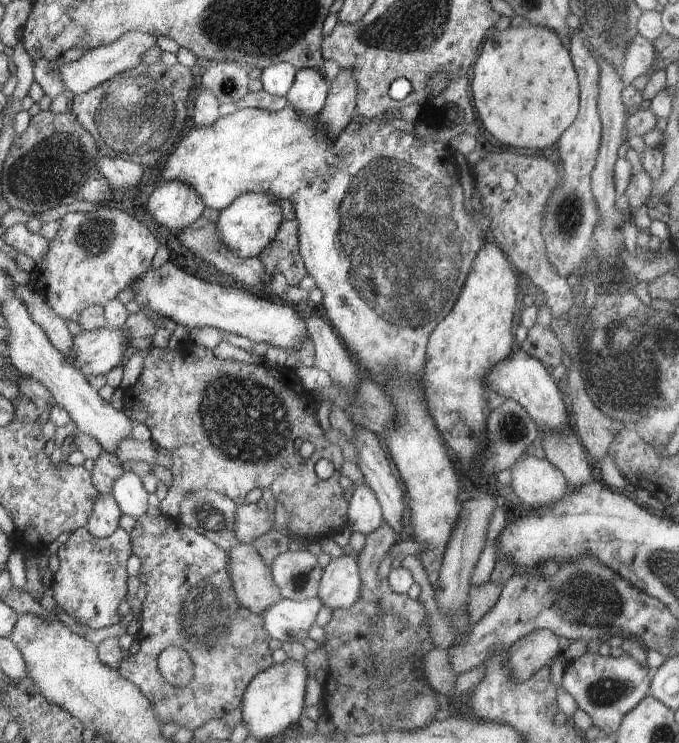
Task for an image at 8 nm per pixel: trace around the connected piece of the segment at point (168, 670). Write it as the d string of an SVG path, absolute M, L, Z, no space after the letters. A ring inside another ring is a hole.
M171 645L160 655L160 672L174 687L188 687L195 676L195 665L186 650Z

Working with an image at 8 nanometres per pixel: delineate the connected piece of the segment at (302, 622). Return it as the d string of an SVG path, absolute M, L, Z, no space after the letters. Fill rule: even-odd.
M319 597L306 601L279 599L268 606L261 618L270 639L283 642L302 643L309 636L309 630L315 624L316 616L323 603Z

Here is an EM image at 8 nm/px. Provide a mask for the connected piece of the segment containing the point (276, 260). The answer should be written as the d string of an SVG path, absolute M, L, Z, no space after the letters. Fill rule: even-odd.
M295 218L281 223L275 240L258 257L266 272L272 276L281 273L288 286L302 286L302 279L309 275L300 254L299 223Z

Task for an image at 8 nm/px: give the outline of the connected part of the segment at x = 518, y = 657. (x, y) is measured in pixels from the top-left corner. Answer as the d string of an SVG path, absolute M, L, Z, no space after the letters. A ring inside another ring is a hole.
M537 629L511 646L509 667L517 681L524 682L540 668L551 665L559 654L557 635L547 629Z

